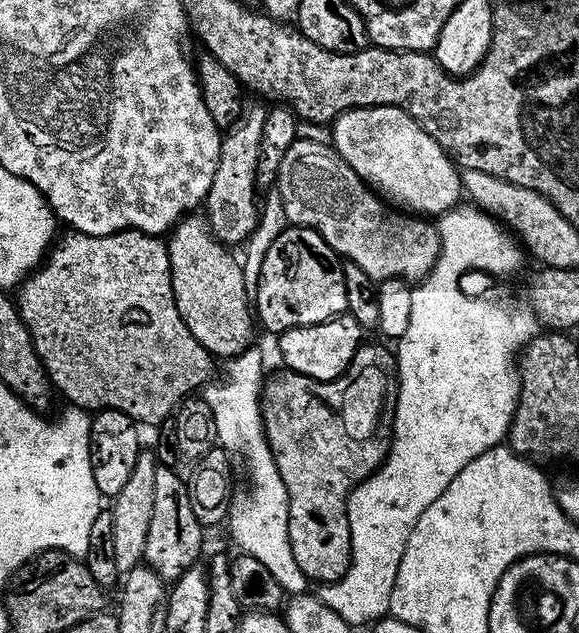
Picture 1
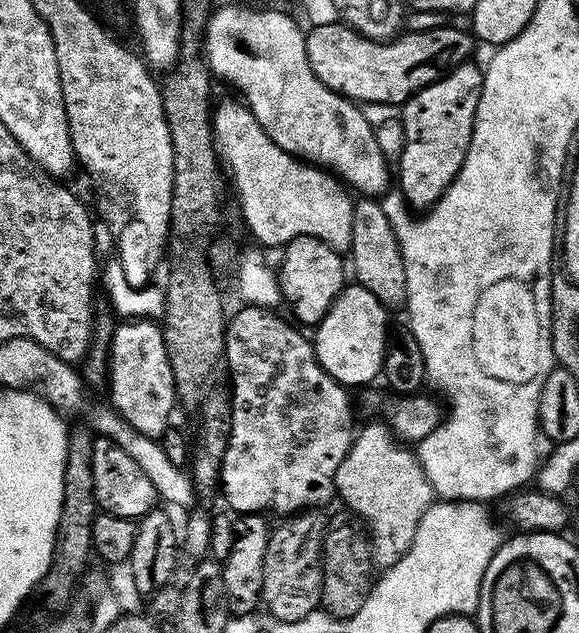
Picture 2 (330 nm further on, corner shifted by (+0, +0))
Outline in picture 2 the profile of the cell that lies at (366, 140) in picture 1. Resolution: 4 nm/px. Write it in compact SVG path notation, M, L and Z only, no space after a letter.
M228 4L217 12L215 9L204 28L202 55L208 61L208 70L213 77L233 84L241 92L239 95L246 101L262 130L266 130L270 139L291 156L317 166L327 166L345 185L356 187L365 197L374 198L385 191L388 164L376 141L377 129L363 117L361 109L353 101L328 89L318 80L307 61L305 33L286 13L275 12L272 8L243 8L240 4Z

